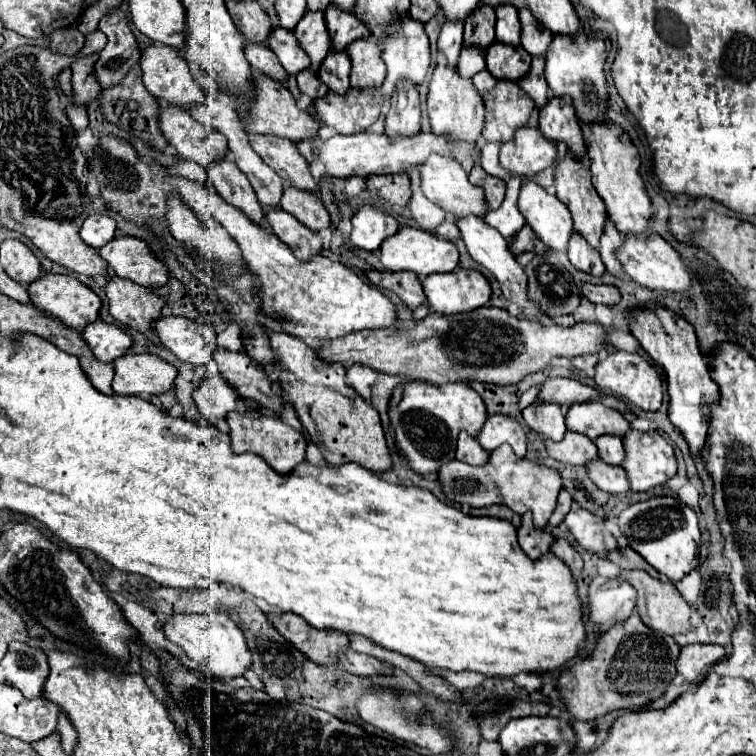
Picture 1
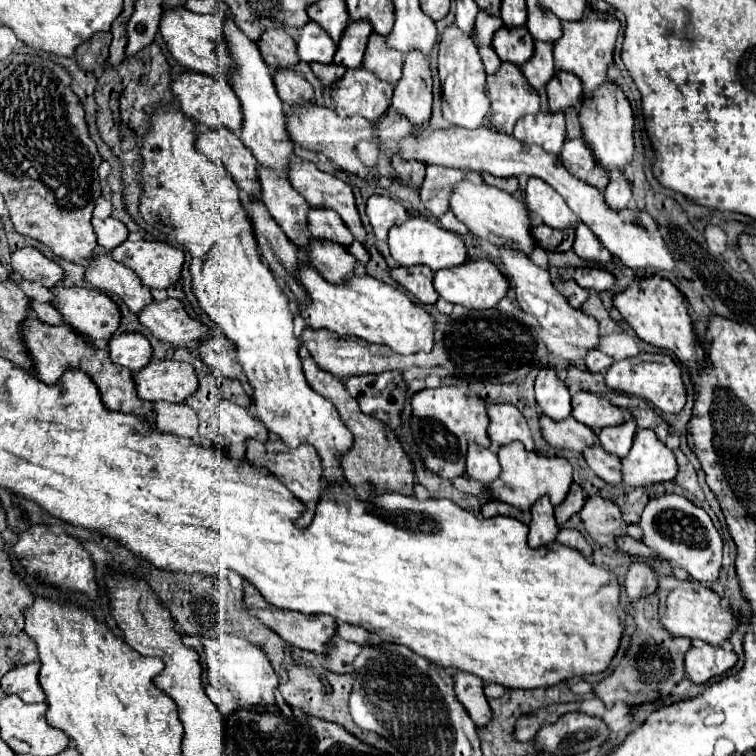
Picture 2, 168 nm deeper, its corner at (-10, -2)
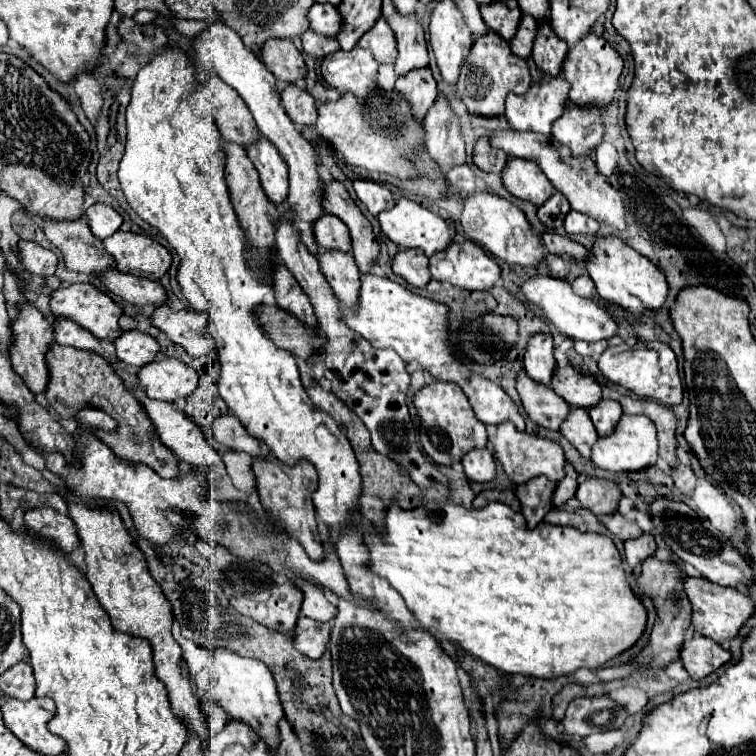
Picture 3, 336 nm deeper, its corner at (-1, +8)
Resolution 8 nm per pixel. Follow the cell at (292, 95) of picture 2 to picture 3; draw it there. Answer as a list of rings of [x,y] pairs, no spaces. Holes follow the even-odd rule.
[[[283,86],[281,102],[293,124],[303,130],[307,126],[313,126],[317,120],[317,104],[313,96],[301,88],[301,86]]]

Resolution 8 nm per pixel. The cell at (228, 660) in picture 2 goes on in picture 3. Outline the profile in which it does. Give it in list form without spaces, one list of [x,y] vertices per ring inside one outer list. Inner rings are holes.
[[[217,650],[215,662],[211,666],[211,680],[215,684],[215,700],[227,712],[229,720],[237,720],[251,726],[257,736],[267,744],[267,748],[271,752],[277,752],[277,746],[281,742],[277,724],[283,718],[283,708],[277,696],[271,670],[263,662],[257,662],[253,658],[237,656],[231,650]]]

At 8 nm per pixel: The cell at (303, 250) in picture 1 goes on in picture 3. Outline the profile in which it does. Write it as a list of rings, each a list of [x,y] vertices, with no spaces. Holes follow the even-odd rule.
[[[325,252],[317,258],[321,272],[333,288],[337,300],[347,308],[355,308],[361,288],[361,274],[357,270],[357,264],[353,262],[353,256],[343,252]]]

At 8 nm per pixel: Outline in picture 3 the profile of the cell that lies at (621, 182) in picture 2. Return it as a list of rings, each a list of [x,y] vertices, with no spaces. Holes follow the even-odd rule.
[[[603,142],[597,148],[597,160],[595,160],[595,164],[597,164],[599,174],[603,174],[605,178],[609,178],[615,172],[615,168],[617,168],[617,150],[613,148],[613,144]]]

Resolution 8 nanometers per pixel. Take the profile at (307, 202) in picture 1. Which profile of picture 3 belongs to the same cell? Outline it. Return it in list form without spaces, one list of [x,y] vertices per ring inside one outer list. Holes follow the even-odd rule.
[[[325,214],[321,220],[317,220],[315,240],[321,250],[341,250],[345,254],[351,252],[351,236],[347,226],[331,214]]]

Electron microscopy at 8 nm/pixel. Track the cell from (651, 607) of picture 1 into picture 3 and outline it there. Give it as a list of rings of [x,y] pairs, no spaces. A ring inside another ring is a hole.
[[[693,576],[689,582],[685,582],[685,592],[693,604],[693,626],[699,634],[723,644],[731,638],[737,636],[737,632],[741,630],[741,626],[753,616],[755,612],[755,604],[753,600],[735,590],[735,588],[723,588],[723,586],[717,586],[713,582],[709,582],[707,578],[701,578],[701,576]]]

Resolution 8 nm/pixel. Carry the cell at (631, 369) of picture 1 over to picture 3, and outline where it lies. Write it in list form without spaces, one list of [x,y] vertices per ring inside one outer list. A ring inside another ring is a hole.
[[[645,342],[645,346],[629,348],[623,352],[619,352],[619,350],[615,352],[615,350],[607,348],[599,358],[599,370],[603,372],[603,376],[607,380],[631,390],[633,394],[637,394],[641,398],[655,400],[665,406],[677,406],[683,400],[683,384],[681,384],[675,352],[663,342],[653,342],[653,344]]]

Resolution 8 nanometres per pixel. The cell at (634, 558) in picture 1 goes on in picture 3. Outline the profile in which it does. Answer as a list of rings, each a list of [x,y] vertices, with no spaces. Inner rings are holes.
[[[619,512],[615,514],[607,514],[607,516],[599,516],[599,520],[603,522],[603,526],[615,534],[619,540],[629,540],[629,538],[637,538],[641,534],[641,528],[635,522],[625,520]]]

